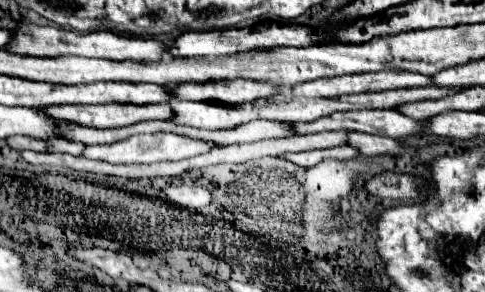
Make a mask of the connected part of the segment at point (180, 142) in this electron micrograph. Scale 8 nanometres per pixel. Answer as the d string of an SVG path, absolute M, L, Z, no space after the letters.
M157 132L157 134L137 134L123 142L109 144L109 146L85 146L81 156L91 158L91 160L103 160L109 164L153 164L153 162L163 162L163 160L193 158L193 156L209 152L213 146L215 146L213 142L193 140L189 136L179 136L173 132Z

